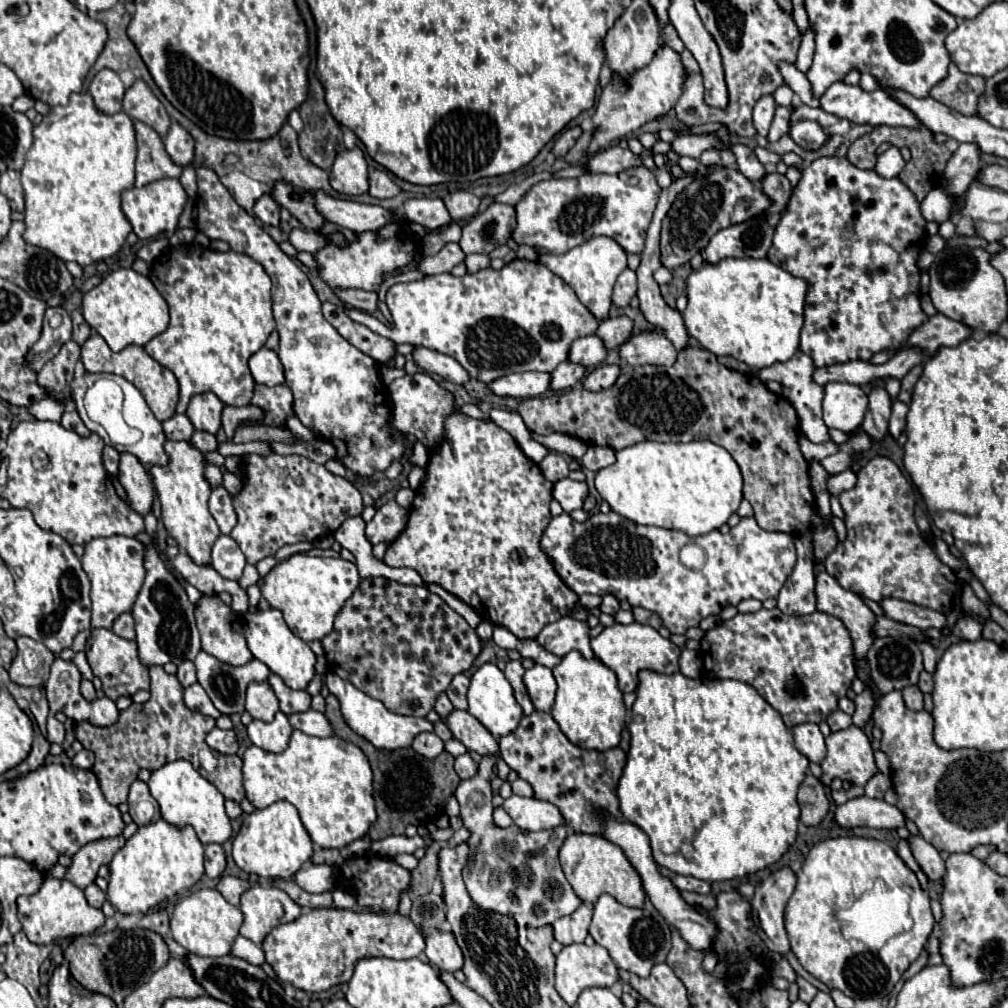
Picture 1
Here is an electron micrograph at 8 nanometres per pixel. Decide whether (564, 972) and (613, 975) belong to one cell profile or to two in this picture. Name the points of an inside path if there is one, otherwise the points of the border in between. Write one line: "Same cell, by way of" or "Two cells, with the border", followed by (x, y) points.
Same cell, by way of (602, 978)

